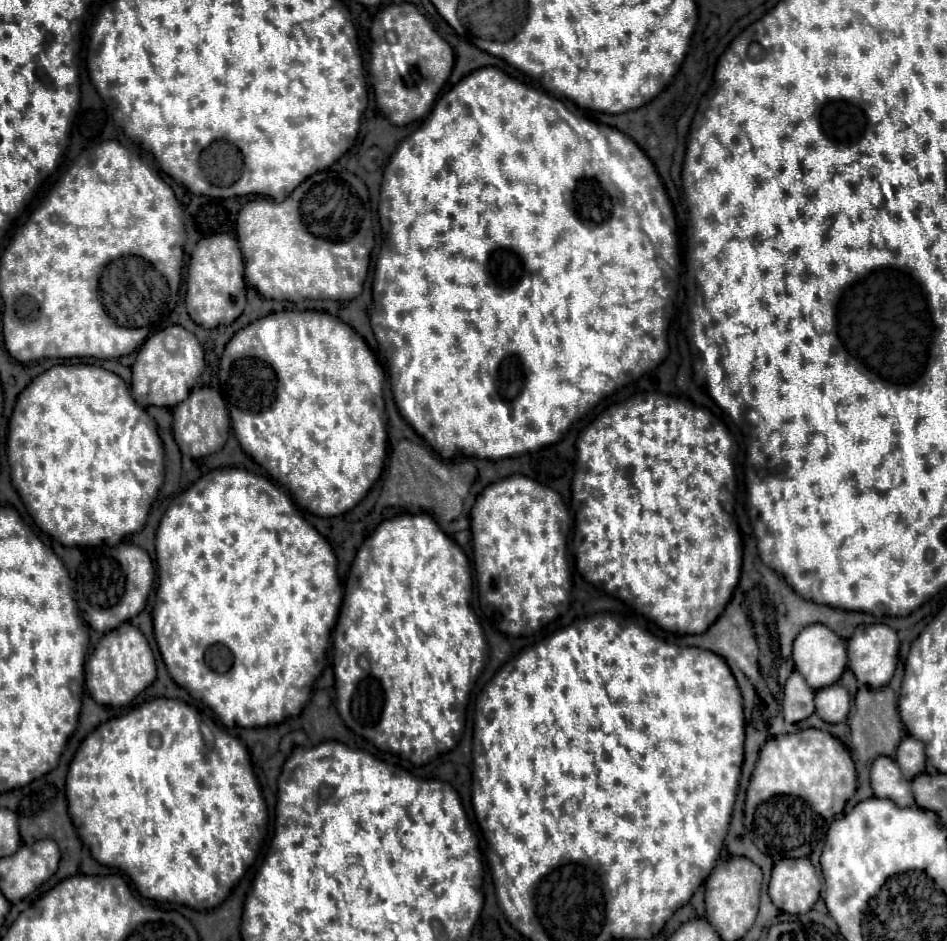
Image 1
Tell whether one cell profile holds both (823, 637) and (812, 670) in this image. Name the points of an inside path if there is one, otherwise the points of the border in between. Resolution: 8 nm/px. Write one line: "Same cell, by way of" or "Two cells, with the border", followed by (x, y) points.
Same cell, by way of (816, 650)

